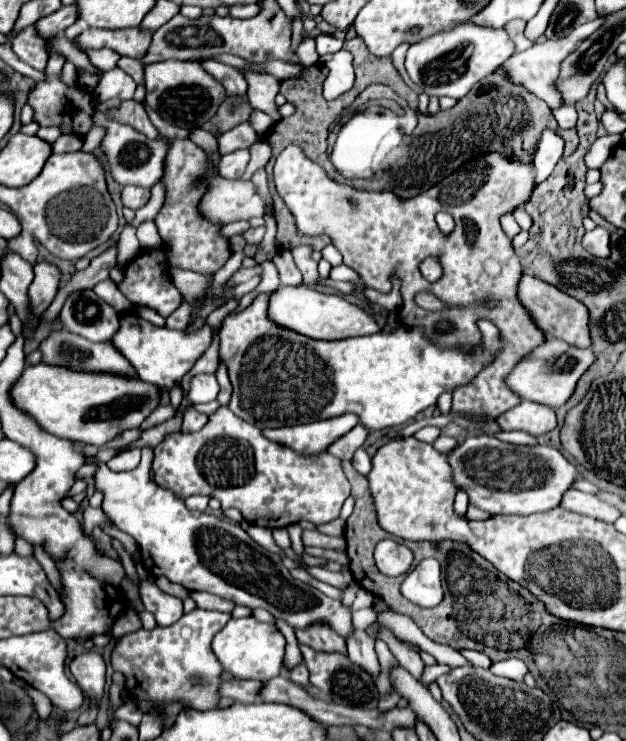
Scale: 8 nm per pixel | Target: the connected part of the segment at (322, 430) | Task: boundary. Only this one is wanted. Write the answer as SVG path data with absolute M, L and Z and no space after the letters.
M343 414L331 420L323 422L311 422L311 424L299 424L299 426L285 426L285 428L263 430L263 436L285 444L293 448L301 456L317 456L321 452L327 452L327 448L345 436L351 428L357 426L355 414Z

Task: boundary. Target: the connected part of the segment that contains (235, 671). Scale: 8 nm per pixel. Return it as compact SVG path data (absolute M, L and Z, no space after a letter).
M231 618L227 626L215 634L213 652L225 672L241 680L263 682L263 680L269 680L271 676L277 676L281 670L283 652L285 652L285 636L273 624L265 624L255 618L239 618L239 620Z

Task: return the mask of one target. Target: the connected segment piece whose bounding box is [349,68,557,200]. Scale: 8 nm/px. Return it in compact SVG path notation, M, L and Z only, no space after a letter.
M501 68L477 82L465 98L451 110L441 110L435 116L419 116L411 144L403 150L399 162L389 162L385 170L375 172L367 180L349 180L361 190L389 190L399 200L409 200L427 188L441 182L463 162L477 154L503 150L519 160L533 160L535 140L543 128L557 128L549 106L523 86L513 84Z

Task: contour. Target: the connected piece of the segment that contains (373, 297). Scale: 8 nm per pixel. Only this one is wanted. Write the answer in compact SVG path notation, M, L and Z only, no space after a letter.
M366 287L365 296L367 296L367 299L371 302L381 304L390 312L398 310L402 303L400 291L395 289L392 289L389 293L381 293Z

